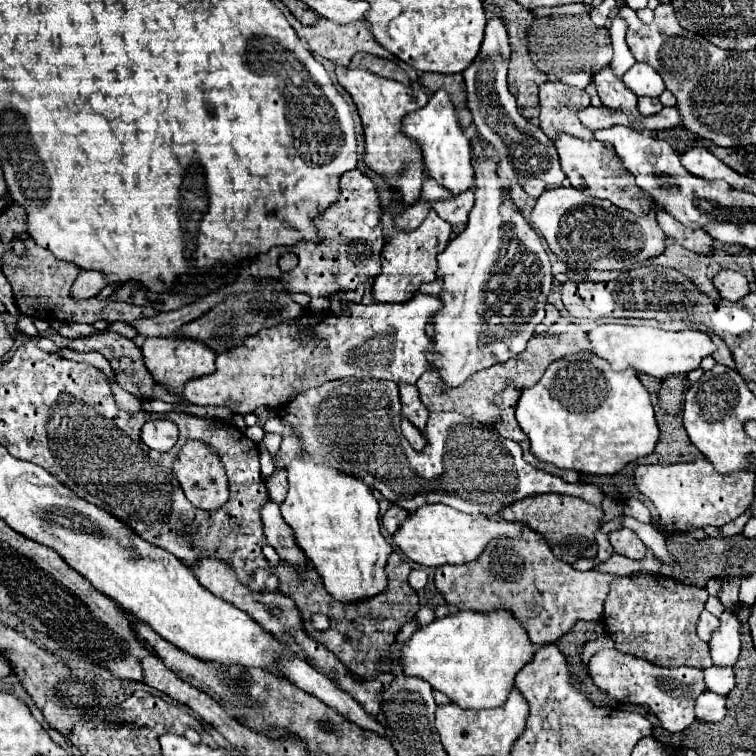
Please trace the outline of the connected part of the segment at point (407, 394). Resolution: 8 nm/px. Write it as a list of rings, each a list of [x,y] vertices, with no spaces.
[[[399,384],[399,394],[401,394],[403,416],[407,416],[407,420],[423,432],[429,412],[427,412],[427,408],[423,406],[423,402],[419,398],[417,386],[415,384]]]

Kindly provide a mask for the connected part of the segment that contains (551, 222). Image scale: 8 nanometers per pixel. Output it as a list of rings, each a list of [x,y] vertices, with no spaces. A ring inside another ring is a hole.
[[[553,188],[547,190],[535,204],[531,216],[529,216],[531,228],[543,236],[543,240],[549,244],[551,252],[569,264],[575,270],[629,270],[633,264],[639,264],[647,258],[653,258],[665,250],[665,234],[655,222],[655,214],[645,218],[637,218],[635,214],[621,210],[613,206],[609,200],[599,200],[583,194],[577,188]]]

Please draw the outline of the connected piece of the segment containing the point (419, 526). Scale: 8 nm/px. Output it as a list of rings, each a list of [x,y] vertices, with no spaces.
[[[429,504],[419,508],[415,514],[409,514],[401,530],[393,534],[393,544],[399,546],[409,560],[423,566],[439,568],[443,564],[465,564],[477,560],[491,540],[519,538],[525,526],[527,526],[525,522],[507,522],[503,518],[471,516],[447,504]]]

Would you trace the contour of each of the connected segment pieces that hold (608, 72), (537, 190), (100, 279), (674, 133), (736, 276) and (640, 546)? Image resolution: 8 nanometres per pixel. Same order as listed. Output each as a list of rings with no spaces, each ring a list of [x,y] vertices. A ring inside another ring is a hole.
[[[607,64],[605,68],[601,68],[595,76],[593,82],[597,86],[599,98],[603,106],[611,106],[611,108],[621,108],[627,110],[631,116],[639,118],[637,112],[637,96],[623,84],[623,78],[617,78],[611,64]]]
[[[533,178],[533,180],[529,180],[527,184],[523,184],[523,188],[525,188],[525,192],[527,192],[529,196],[533,196],[533,198],[539,198],[539,196],[545,192],[547,184],[545,184],[543,180],[539,180],[539,178]]]
[[[81,270],[79,278],[71,286],[71,296],[75,296],[77,300],[91,298],[91,296],[97,296],[105,286],[107,286],[107,278],[103,272]]]
[[[675,126],[671,130],[663,130],[663,132],[655,132],[657,138],[663,138],[671,144],[671,148],[677,152],[677,154],[683,154],[685,150],[693,148],[693,146],[713,146],[709,140],[703,140],[701,136],[685,130],[685,126]]]
[[[721,270],[715,280],[713,280],[715,288],[719,290],[719,294],[727,300],[733,300],[737,302],[739,298],[747,296],[751,292],[749,288],[749,280],[741,274],[741,272],[735,272],[735,270]]]
[[[619,528],[619,530],[611,532],[609,542],[617,554],[623,554],[623,556],[633,558],[633,560],[643,560],[647,554],[647,546],[629,528]]]

